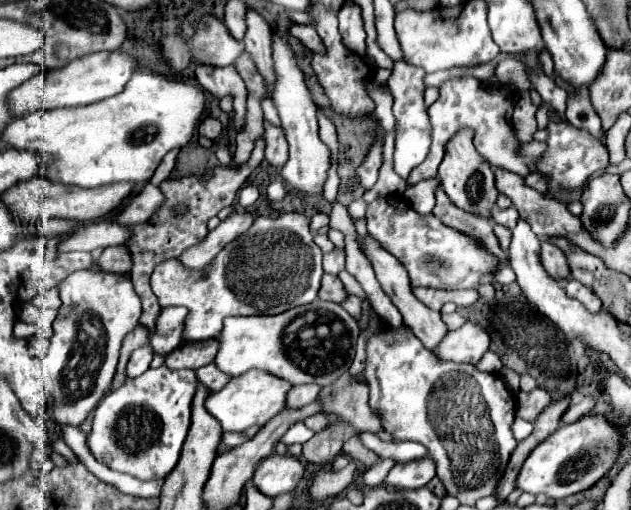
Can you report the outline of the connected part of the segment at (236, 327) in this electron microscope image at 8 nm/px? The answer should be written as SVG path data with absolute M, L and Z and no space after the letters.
M315 299L311 305L295 307L279 315L229 317L219 335L221 347L215 365L231 377L249 369L263 369L277 377L285 377L285 381L293 381L293 385L317 383L329 387L349 371L359 333L357 321L339 303L323 299Z

